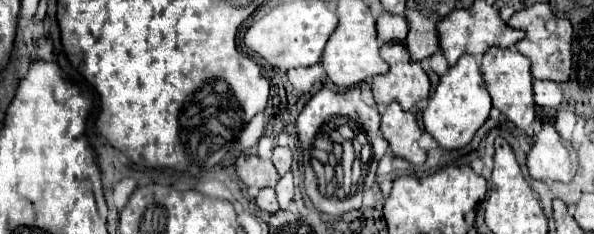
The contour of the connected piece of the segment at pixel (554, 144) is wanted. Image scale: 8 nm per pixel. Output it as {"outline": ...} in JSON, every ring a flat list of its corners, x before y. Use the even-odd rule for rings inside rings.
{"outline":[[543,122,541,130,535,134,527,168,535,180,569,182,575,176,571,152,551,122]]}

